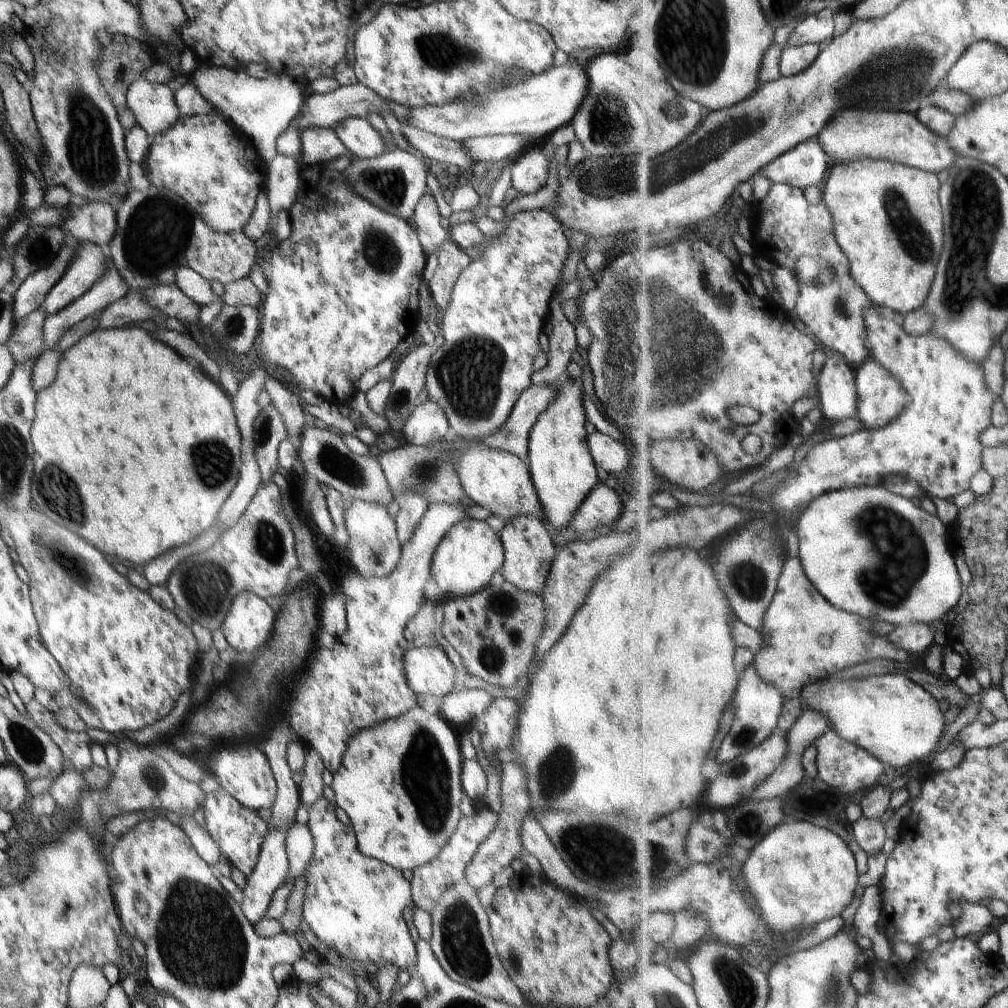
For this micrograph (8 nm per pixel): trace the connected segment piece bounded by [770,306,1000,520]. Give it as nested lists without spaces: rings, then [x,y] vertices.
[[[872,306],[867,310],[869,342],[874,358],[872,358],[872,360],[880,362],[884,368],[894,373],[895,377],[903,384],[903,387],[907,389],[909,398],[907,407],[903,410],[902,415],[900,415],[898,419],[893,420],[887,427],[881,429],[864,429],[837,439],[828,439],[812,448],[805,458],[805,461],[797,469],[797,475],[787,483],[786,487],[779,487],[770,500],[780,516],[790,517],[791,520],[795,520],[795,514],[798,514],[802,508],[806,510],[812,502],[827,492],[863,486],[878,486],[882,484],[884,480],[888,480],[891,476],[896,475],[911,477],[915,481],[918,481],[932,498],[937,496],[938,498],[953,501],[958,495],[964,494],[964,492],[972,488],[972,486],[970,486],[970,484],[972,484],[972,478],[974,478],[982,468],[985,468],[985,447],[980,441],[980,436],[993,425],[993,412],[995,411],[995,404],[1000,400],[1000,396],[997,395],[995,390],[989,387],[987,373],[985,372],[983,364],[972,360],[969,356],[965,356],[965,354],[961,350],[958,350],[952,343],[949,343],[946,339],[941,339],[938,335],[934,335],[932,331],[928,332],[928,334],[912,335],[905,329],[905,325],[900,326],[898,322],[891,320],[891,313],[889,311],[882,316],[882,314],[878,312],[878,308],[875,307],[876,306]]]

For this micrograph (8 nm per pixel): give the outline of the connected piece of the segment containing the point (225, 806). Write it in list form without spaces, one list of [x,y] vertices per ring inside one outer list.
[[[224,790],[205,794],[203,804],[206,828],[214,842],[221,849],[228,861],[242,874],[249,877],[256,866],[261,844],[267,835],[267,824],[258,817],[258,813],[244,806],[239,800]]]

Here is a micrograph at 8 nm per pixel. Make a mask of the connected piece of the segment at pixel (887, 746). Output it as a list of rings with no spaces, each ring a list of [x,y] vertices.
[[[900,673],[845,681],[834,676],[807,686],[800,695],[806,708],[829,718],[830,729],[871,752],[895,773],[917,766],[924,758],[932,756],[948,728],[938,698]]]

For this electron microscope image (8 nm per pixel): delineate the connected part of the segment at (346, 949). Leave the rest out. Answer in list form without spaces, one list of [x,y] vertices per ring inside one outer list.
[[[322,795],[314,804],[311,804],[308,808],[309,812],[309,821],[307,827],[311,830],[314,839],[314,848],[312,858],[308,861],[306,868],[304,869],[302,878],[306,881],[306,888],[304,891],[303,905],[302,905],[302,918],[306,920],[309,929],[314,932],[314,936],[332,952],[336,953],[336,956],[339,956],[341,959],[341,964],[345,964],[344,956],[351,960],[358,960],[358,962],[368,962],[368,964],[376,964],[378,968],[386,966],[386,964],[394,964],[400,968],[400,970],[408,970],[413,972],[415,964],[417,961],[417,950],[415,947],[412,938],[410,937],[410,932],[408,931],[408,926],[404,921],[404,908],[407,906],[412,906],[414,904],[413,898],[411,895],[411,884],[404,879],[402,871],[382,862],[381,860],[376,860],[375,858],[365,855],[359,848],[357,843],[357,838],[355,837],[355,830],[352,828],[352,825],[344,825],[337,817],[335,813],[337,804],[335,802],[329,801],[324,795]]]

